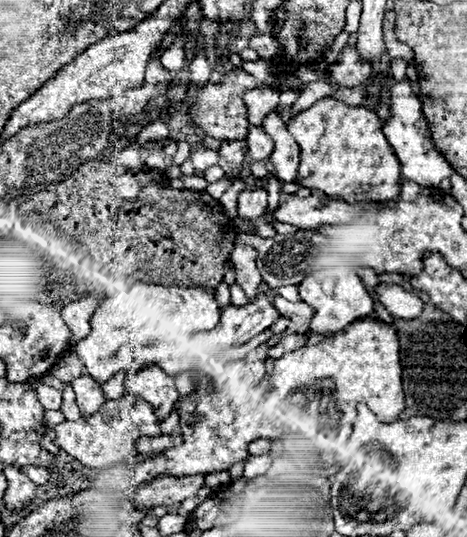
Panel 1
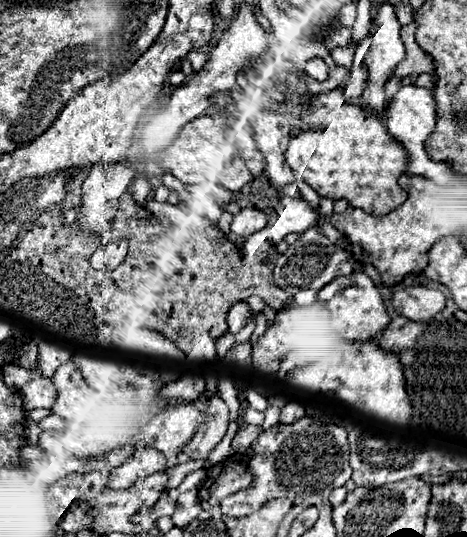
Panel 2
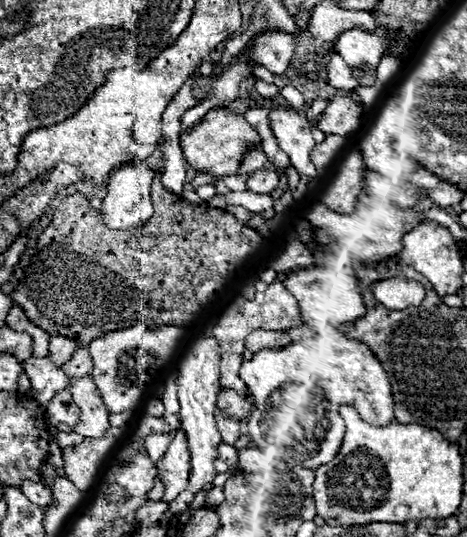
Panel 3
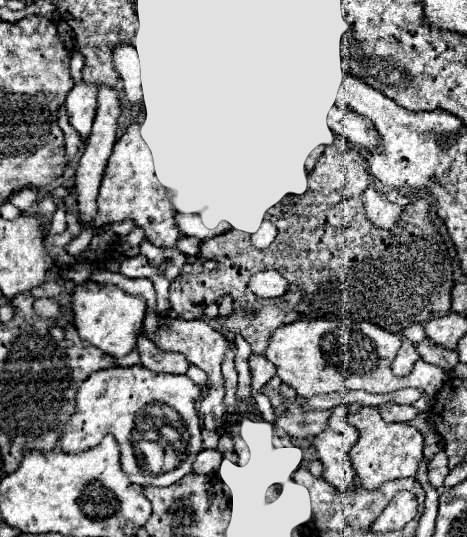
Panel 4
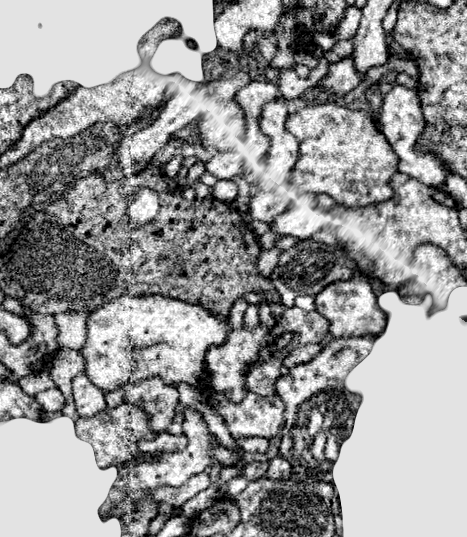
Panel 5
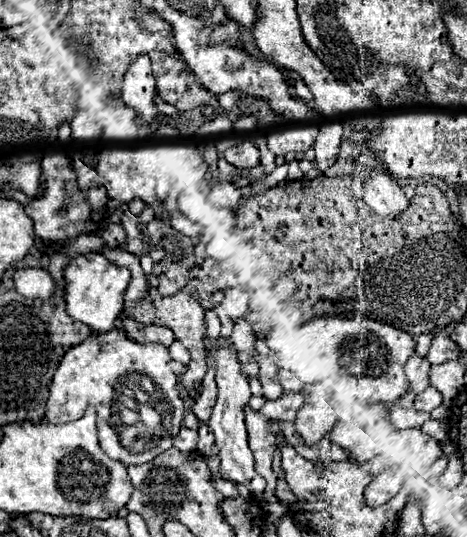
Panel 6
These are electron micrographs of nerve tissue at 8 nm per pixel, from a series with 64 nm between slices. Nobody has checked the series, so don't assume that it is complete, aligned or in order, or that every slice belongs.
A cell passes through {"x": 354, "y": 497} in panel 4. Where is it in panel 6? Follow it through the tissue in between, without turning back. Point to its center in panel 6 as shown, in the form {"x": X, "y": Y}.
{"x": 330, "y": 497}

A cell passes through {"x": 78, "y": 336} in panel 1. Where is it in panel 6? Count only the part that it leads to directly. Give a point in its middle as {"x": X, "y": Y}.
{"x": 441, "y": 350}

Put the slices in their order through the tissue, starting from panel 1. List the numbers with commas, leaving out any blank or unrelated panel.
1, 5, 2, 3, 6, 4

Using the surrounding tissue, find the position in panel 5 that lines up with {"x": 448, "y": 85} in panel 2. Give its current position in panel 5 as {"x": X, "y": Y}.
{"x": 429, "y": 89}

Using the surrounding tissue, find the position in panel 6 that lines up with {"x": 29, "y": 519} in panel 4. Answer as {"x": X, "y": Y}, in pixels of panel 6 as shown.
{"x": 12, "y": 498}

